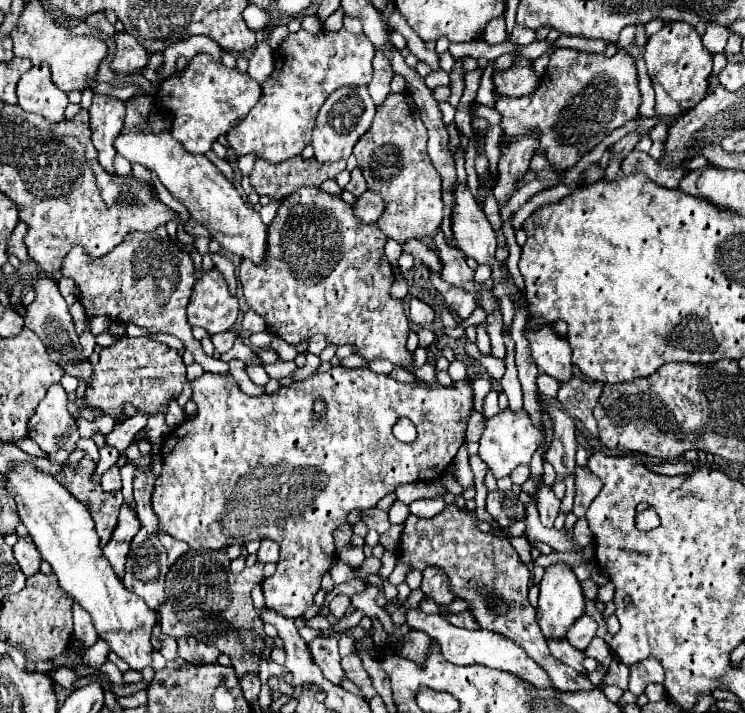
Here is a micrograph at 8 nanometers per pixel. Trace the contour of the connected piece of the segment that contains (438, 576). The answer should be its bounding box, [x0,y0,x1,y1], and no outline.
[421,566,455,604]

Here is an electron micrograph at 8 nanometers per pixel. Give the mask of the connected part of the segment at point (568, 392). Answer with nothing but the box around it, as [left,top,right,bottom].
[559,376,601,438]

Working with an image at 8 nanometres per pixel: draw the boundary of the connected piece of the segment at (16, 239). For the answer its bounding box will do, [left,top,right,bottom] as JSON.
[7,222,29,262]

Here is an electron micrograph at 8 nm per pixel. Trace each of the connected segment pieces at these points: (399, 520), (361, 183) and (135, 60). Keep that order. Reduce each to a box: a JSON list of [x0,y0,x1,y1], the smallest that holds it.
[[388,500,410,524],[345,168,367,196],[111,32,149,74]]

